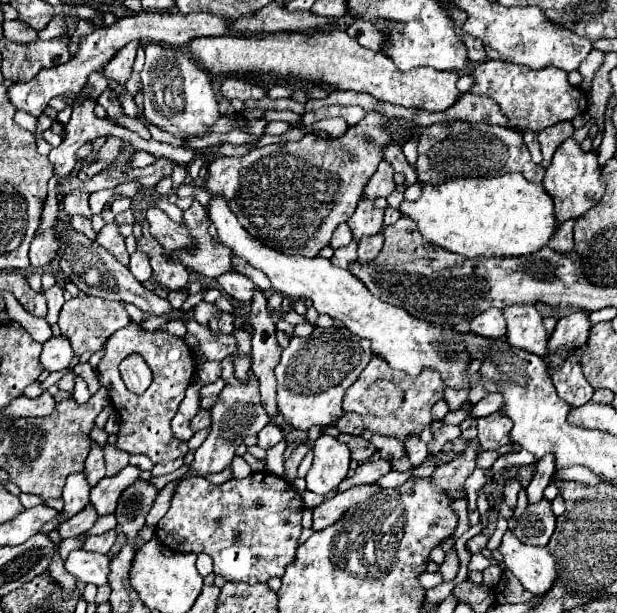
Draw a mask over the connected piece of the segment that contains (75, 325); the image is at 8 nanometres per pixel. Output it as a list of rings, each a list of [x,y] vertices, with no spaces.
[[[75,297],[71,301],[65,301],[61,315],[59,315],[59,327],[61,327],[61,335],[65,335],[71,345],[75,347],[75,355],[81,355],[85,351],[95,353],[103,347],[103,343],[107,341],[109,335],[113,335],[117,329],[125,327],[129,323],[129,315],[123,307],[123,303],[119,301],[105,301],[101,297]]]

